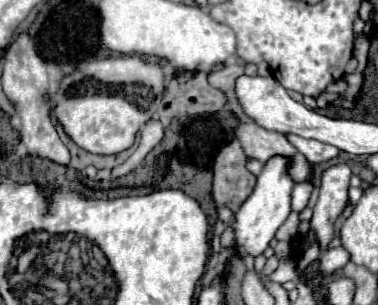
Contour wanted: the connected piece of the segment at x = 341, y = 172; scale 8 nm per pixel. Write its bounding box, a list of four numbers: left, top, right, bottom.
[310,164,352,250]

